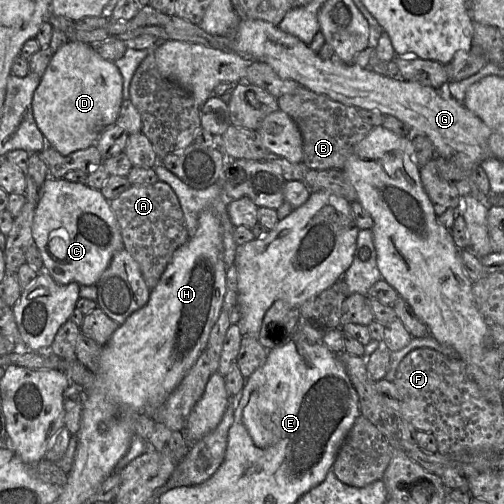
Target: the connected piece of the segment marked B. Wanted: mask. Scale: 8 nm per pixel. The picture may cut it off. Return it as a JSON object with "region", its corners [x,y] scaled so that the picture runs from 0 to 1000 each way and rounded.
{"region":[[[593,171],[577,187],[556,190],[550,200],[554,216],[581,236],[597,262],[599,321],[615,337],[679,337],[702,290],[720,278],[740,254],[714,232],[708,214],[627,187],[601,171]]]}

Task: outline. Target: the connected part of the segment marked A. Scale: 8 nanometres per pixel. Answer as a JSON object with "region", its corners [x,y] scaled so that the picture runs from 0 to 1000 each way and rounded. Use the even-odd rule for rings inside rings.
{"region":[[[313,357],[306,365],[258,369],[218,399],[218,411],[232,437],[246,494],[274,522],[292,569],[306,573],[345,500],[375,474],[351,387],[337,367]]]}

